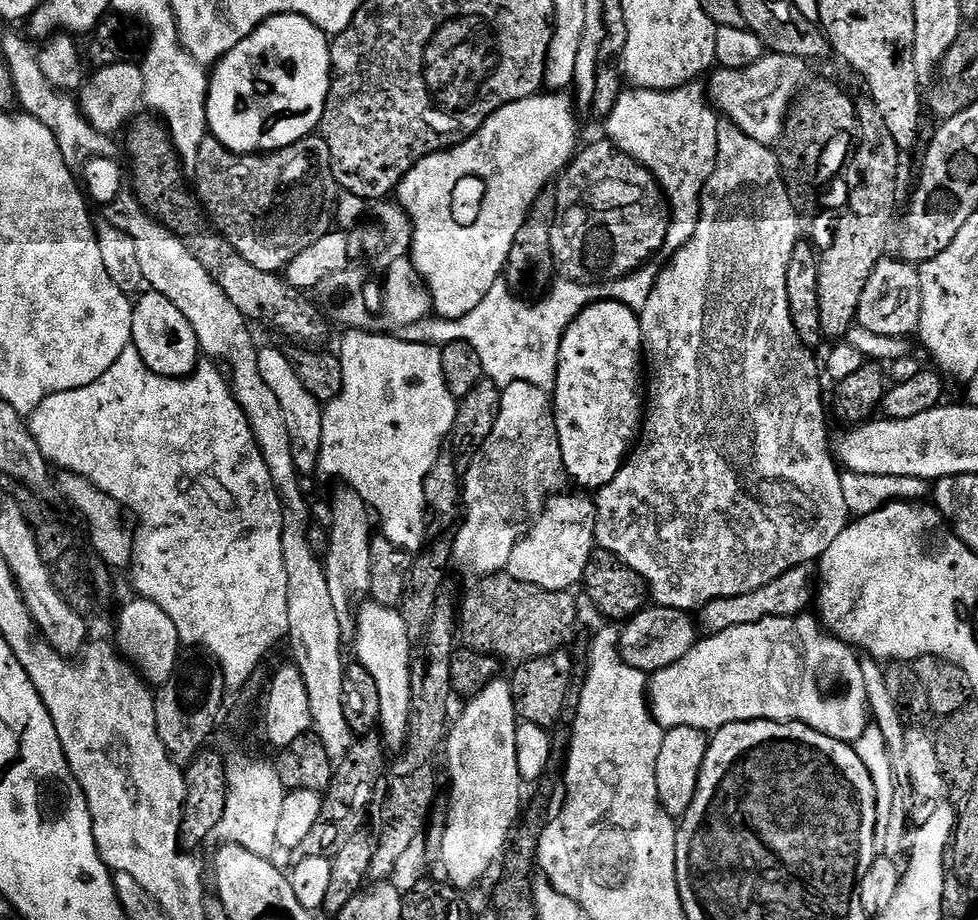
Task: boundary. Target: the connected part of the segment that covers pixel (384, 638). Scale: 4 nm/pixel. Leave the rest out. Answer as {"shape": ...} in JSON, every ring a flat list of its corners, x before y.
{"shape":[[368,602,355,617,356,656,359,667,374,678,378,686,378,706,380,707,379,731,384,747,389,753,399,754,408,741,410,726,410,696,412,694,412,657,414,642,406,634,406,622,402,622,395,607]]}

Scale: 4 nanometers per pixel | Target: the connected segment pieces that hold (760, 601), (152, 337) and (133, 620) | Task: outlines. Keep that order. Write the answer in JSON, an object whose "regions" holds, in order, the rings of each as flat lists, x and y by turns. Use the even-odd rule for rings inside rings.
{"regions":[[[803,564,762,586,762,590,754,590,750,594,742,594,734,598,724,598,705,604,699,613,698,620,701,625,708,627,709,633,715,634,730,630,734,626,750,626,754,622,762,622,766,618,779,616,798,616,805,611,808,603,813,603,814,593,818,588,818,572,812,564]],[[151,290,145,291,140,298,140,301,135,301,132,309,132,344,140,352,149,372,157,372,158,375,169,378,192,375,201,359,202,349,196,341,195,330,182,310,178,310,170,298,162,298,162,294]],[[139,598,132,600,116,620,116,642,121,655,136,668,141,677,149,685,159,688,173,676,180,661,180,635,170,616,156,603]]]}

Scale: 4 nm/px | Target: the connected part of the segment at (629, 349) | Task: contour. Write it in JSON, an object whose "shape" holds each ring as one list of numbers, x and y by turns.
{"shape":[[597,300,566,330,560,347,554,411,561,443,562,462,567,475,584,488,599,490,608,485,624,467,642,428,642,353,644,335,640,317,619,300]]}

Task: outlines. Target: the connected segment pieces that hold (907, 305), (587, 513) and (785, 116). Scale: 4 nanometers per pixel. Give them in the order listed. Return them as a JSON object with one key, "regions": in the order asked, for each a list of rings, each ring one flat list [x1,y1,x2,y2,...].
{"regions":[[[885,258,874,266,868,288,862,290,862,302,858,302,856,324,883,336,911,337,920,327,922,314,922,290,920,274,913,265,899,258]],[[553,495,541,507,531,531,523,537,510,556,507,575,518,578,530,586,551,592,575,589,584,579,596,542,596,510,591,499,584,496]],[[777,52,765,54,754,66,742,70,717,67,711,73,712,81,707,81,706,91,711,103,736,124,742,134,754,138,754,142,776,146,784,135,794,101,805,87,808,68,809,61,802,58,783,56]]]}

